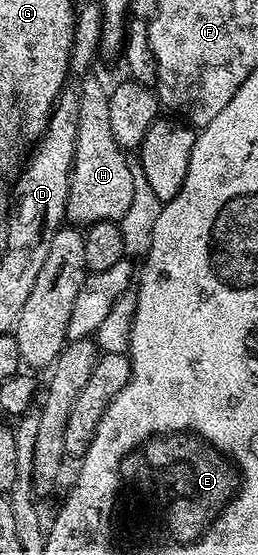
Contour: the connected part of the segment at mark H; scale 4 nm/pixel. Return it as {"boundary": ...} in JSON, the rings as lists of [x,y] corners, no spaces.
{"boundary":[[[93,72],[84,73],[78,81],[77,138],[65,218],[70,225],[79,228],[98,221],[120,221],[128,211],[134,193],[131,164],[126,158],[128,155],[115,139],[110,126],[110,93],[95,75]]]}

